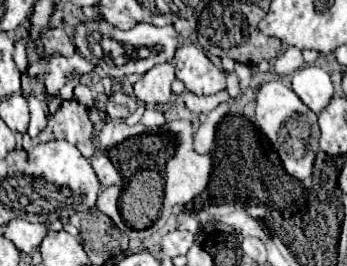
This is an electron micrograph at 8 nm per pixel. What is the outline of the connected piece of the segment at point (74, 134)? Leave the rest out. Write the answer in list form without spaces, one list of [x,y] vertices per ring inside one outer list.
[[[62,101],[62,107],[58,109],[58,113],[48,117],[48,125],[46,125],[46,129],[38,135],[38,141],[66,139],[66,141],[70,141],[74,147],[78,147],[78,151],[80,151],[84,157],[92,157],[94,151],[96,151],[96,147],[94,147],[92,141],[90,141],[92,131],[94,131],[94,125],[92,125],[92,121],[88,119],[86,109],[84,109],[80,103],[76,103],[76,101]]]

